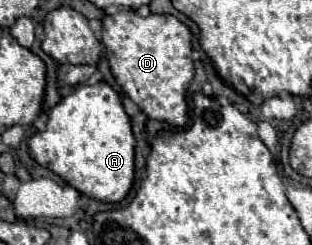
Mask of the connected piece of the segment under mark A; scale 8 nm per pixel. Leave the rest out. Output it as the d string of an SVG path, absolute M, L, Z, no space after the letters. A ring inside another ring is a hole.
M107 82L75 86L63 96L51 108L45 132L39 132L29 140L29 152L41 166L53 170L81 194L95 200L119 202L133 186L135 138L131 120L119 92Z

